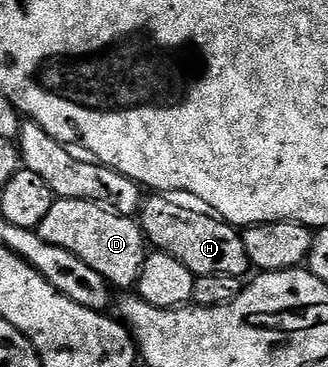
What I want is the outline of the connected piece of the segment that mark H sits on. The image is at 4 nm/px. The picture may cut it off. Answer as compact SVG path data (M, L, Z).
M154 194L143 203L140 209L140 227L143 236L157 251L176 258L195 277L208 274L228 274L239 278L251 271L248 250L244 250L242 232L234 225L219 220L217 216L197 207L185 208L182 204L173 204L166 194Z

